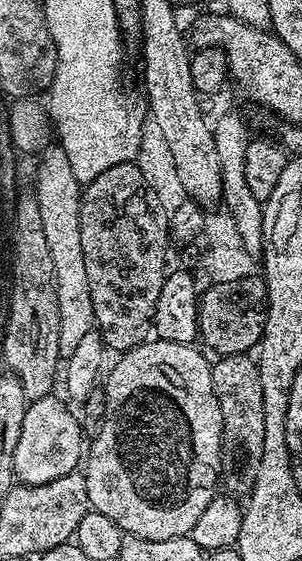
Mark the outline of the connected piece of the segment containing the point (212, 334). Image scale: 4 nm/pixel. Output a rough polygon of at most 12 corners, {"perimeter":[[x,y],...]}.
{"perimeter":[[264,276],[200,294],[204,348],[256,350],[269,310]]}

